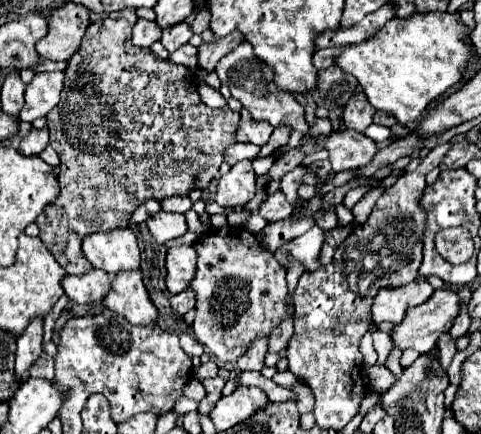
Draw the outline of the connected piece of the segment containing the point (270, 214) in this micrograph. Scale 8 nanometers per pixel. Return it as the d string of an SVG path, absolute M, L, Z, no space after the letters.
M281 191L269 195L269 197L263 201L261 209L259 209L259 215L261 215L263 219L267 219L269 223L287 219L291 213L293 213L293 207L289 205L289 201L285 199L285 195L283 195Z

